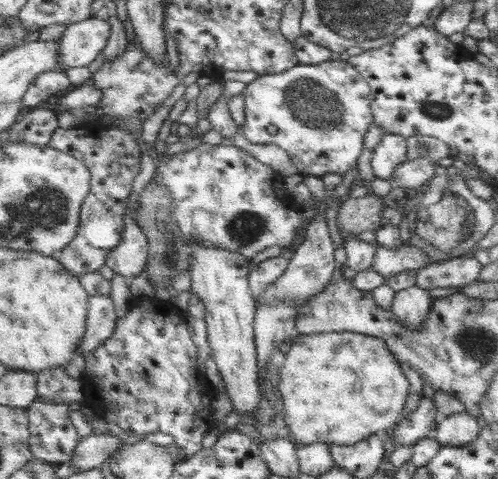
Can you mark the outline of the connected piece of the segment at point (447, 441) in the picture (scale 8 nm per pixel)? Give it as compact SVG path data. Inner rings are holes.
M470 412L454 413L440 418L435 437L443 446L461 447L477 440L481 429L477 417Z

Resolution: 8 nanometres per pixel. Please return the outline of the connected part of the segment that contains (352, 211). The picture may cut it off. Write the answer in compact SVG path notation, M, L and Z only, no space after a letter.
M369 191L364 197L346 198L337 213L340 233L347 237L351 234L356 236L365 230L378 231L382 227L385 208L381 197Z

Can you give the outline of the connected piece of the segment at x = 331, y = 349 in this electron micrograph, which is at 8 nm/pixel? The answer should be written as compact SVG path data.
M330 332L330 333L317 333L312 335L299 335L294 338L291 346L286 350L284 362L281 364L278 370L278 391L282 396L282 404L285 412L284 421L290 426L292 432L292 438L299 444L315 444L315 443L327 443L327 444L340 444L349 446L352 444L360 443L361 440L368 439L369 436L381 435L386 432L388 428L393 428L403 418L402 412L405 410L405 405L408 403L408 396L410 395L411 384L405 374L400 360L391 352L388 344L377 338L376 336L367 336L356 332Z

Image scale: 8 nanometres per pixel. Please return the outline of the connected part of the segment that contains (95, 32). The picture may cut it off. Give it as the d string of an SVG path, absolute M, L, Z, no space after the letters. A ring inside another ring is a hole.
M99 16L67 26L60 39L59 63L66 68L89 66L107 46L109 36L111 24Z

